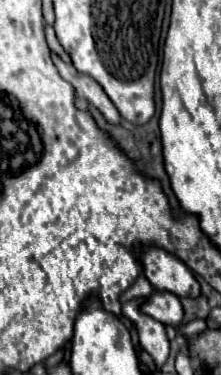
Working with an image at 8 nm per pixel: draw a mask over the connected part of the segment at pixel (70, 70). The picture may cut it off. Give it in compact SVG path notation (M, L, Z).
M50 53L52 55L52 61L60 73L60 77L64 81L68 81L74 89L76 89L76 95L80 99L88 99L96 109L100 109L104 113L104 117L112 123L120 123L120 113L118 109L114 107L114 103L108 99L108 95L104 93L104 89L100 87L98 81L94 81L92 77L80 73L74 69L74 65L70 63L64 63L56 53Z

